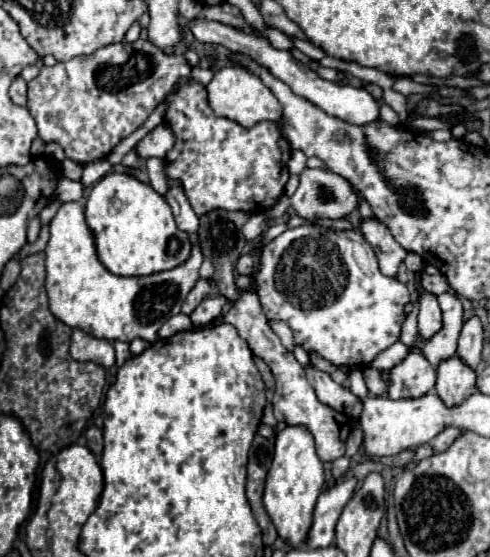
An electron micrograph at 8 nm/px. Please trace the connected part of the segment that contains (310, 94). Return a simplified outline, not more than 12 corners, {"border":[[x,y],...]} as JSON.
{"border":[[207,18],[187,22],[205,44],[245,54],[297,96],[351,124],[379,118],[365,88],[319,78],[265,36]]}

